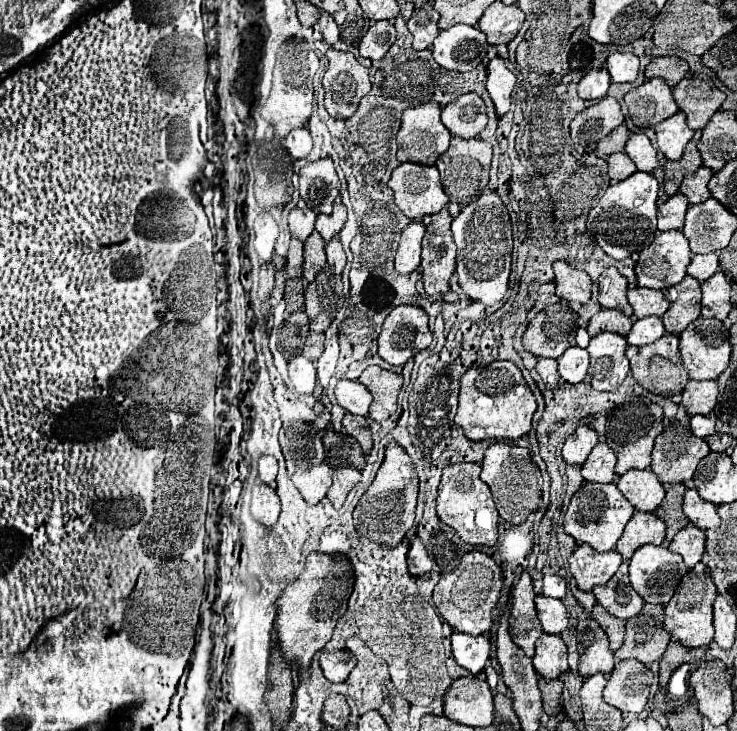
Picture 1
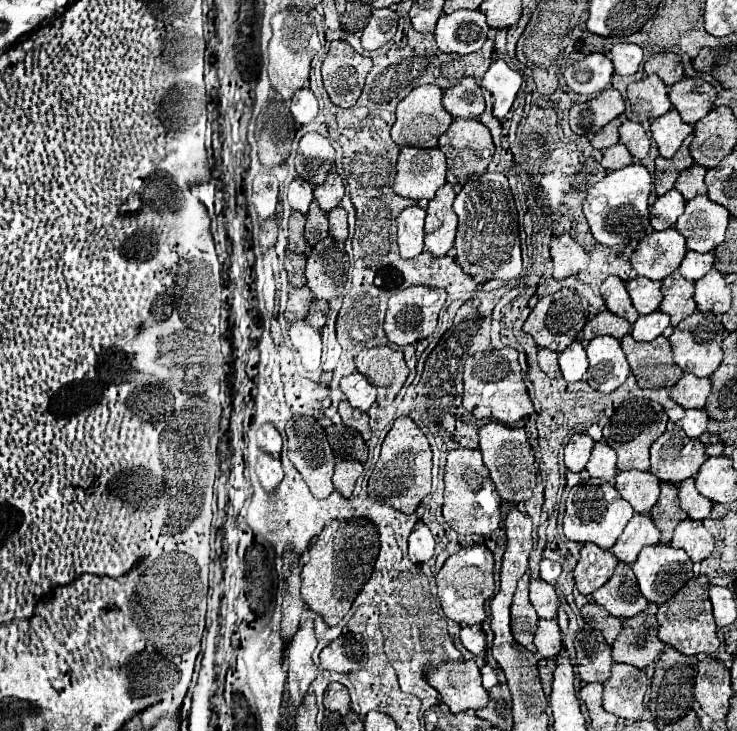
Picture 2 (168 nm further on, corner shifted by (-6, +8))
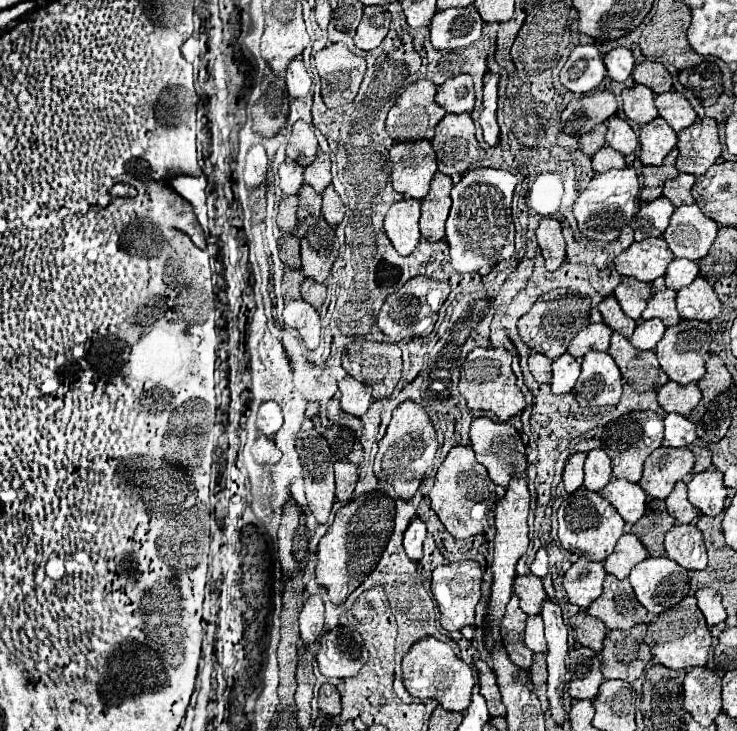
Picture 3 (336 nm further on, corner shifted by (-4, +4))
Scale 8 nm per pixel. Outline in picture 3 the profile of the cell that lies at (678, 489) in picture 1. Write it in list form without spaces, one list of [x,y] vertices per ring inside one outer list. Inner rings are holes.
[[[652,498],[644,516],[630,528],[632,534],[642,538],[648,556],[664,556],[664,534],[674,526],[674,518],[668,514],[664,500]]]

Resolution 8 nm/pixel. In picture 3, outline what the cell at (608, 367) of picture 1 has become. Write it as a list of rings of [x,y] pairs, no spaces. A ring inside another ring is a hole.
[[[588,352],[584,356],[582,374],[572,392],[584,408],[618,404],[622,394],[622,376],[608,352]]]

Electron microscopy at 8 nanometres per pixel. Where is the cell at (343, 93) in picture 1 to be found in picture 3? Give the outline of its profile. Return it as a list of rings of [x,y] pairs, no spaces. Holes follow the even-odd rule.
[[[336,42],[320,50],[316,56],[320,76],[320,94],[328,108],[352,102],[366,72],[366,60],[348,50],[344,42]]]

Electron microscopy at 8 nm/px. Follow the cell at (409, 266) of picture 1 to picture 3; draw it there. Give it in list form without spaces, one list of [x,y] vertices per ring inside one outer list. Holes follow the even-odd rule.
[[[404,198],[390,206],[384,220],[384,230],[398,254],[408,256],[410,250],[418,246],[420,242],[418,220],[420,220],[420,200]]]

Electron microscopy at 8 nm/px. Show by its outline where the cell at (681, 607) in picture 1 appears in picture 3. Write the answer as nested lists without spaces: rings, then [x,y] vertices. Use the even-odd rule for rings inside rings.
[[[688,596],[674,608],[656,614],[646,630],[646,644],[652,650],[652,658],[656,664],[662,664],[672,670],[688,670],[694,666],[704,666],[708,660],[708,648],[710,648],[712,636],[706,626],[704,614],[696,606],[696,598]]]

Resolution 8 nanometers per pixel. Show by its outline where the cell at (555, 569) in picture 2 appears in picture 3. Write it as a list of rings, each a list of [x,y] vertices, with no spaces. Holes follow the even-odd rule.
[[[540,548],[540,550],[536,552],[536,558],[534,558],[534,562],[530,564],[530,570],[532,570],[538,578],[544,578],[544,576],[546,576],[546,572],[548,572],[548,554],[546,554],[544,548]]]

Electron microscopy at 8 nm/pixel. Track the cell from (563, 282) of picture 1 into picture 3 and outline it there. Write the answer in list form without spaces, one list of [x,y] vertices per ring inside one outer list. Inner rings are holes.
[[[542,218],[536,228],[536,240],[538,240],[542,256],[546,260],[546,270],[550,270],[550,272],[558,270],[562,260],[566,258],[566,246],[564,246],[564,238],[562,238],[558,220]]]

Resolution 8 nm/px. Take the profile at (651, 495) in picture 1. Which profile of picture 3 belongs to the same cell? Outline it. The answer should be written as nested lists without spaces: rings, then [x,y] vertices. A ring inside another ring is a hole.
[[[610,480],[602,490],[602,496],[618,510],[626,524],[634,524],[646,510],[644,490],[638,484],[630,484],[628,480]]]

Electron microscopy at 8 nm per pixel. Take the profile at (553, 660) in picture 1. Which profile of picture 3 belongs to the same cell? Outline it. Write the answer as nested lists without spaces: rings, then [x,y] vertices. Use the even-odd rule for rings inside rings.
[[[528,616],[524,640],[526,640],[526,646],[528,646],[532,652],[546,652],[544,622],[542,622],[540,616]]]

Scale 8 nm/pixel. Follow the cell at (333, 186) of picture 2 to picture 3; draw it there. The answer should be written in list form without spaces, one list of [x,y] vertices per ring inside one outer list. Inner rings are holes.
[[[318,150],[314,162],[304,168],[304,180],[314,186],[314,190],[320,194],[328,184],[332,184],[330,176],[330,156],[322,150]]]

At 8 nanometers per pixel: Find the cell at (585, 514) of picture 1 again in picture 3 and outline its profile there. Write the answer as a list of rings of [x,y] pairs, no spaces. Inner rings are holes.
[[[580,488],[574,494],[570,494],[558,508],[558,540],[562,548],[578,552],[580,556],[586,556],[586,560],[602,562],[604,558],[608,558],[622,534],[624,520],[616,514],[614,506],[610,506],[610,502],[606,502],[596,492]]]

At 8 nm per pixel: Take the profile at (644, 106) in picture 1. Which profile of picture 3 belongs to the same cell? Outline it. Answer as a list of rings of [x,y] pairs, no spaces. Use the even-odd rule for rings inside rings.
[[[636,84],[634,88],[626,88],[620,96],[622,96],[624,114],[634,124],[644,126],[658,116],[658,110],[654,106],[654,92],[648,86]]]

